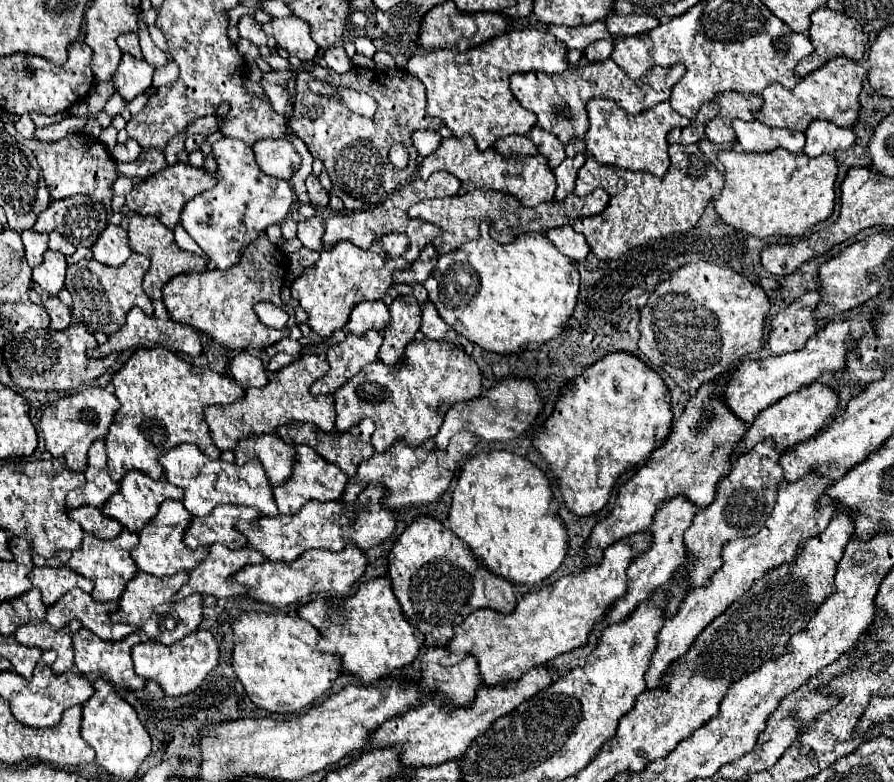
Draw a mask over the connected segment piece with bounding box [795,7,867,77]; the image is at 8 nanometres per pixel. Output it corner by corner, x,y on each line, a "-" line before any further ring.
827,7
811,13
809,39
811,39
815,51
795,67
795,73
799,77
809,75
811,71
823,67
827,61
831,61
835,57
849,57
853,61
859,61
859,59
863,59
865,45
867,45
867,33
863,31
863,27
857,21
849,19
845,13
839,13
839,11
833,11
833,9
827,9

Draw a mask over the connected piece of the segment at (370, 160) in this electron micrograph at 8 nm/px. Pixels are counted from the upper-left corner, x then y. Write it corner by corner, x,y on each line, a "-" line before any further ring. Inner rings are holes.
317,65
313,71
301,69
297,73
297,95
289,127
305,141
311,155
323,161
325,171
329,173
335,187
339,187
341,191
345,191
355,199
361,199
365,207
373,207
383,199
387,199
391,191
405,185
409,177
415,173
419,153
411,143
411,133
419,129
439,129
443,125
441,119
427,115
425,105
427,105
425,87
413,75
407,75
405,79
391,79
385,73
377,73
375,69
351,69
349,73
339,75
333,69
-
311,79
319,79
335,87
349,87
359,93
373,95
373,99
379,103
375,117
365,119
349,111
341,101
311,93
309,89
-
398,143
409,149
409,167
403,171
395,169
389,163
389,151

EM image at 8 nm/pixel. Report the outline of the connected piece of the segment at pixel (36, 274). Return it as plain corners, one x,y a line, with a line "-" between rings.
47,251
43,265
33,269
33,279
39,283
43,291
57,297
59,291
65,289
65,273
67,273
65,255
57,251

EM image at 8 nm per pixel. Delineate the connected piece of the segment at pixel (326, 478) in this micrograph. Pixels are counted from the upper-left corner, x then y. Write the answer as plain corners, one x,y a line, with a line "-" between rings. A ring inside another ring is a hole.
297,445
295,451
297,451
297,463
295,463
293,475
283,485
279,485
279,487
273,489
275,503
277,503
281,515
293,515
293,513
297,513
311,499
317,499
317,501
335,501
335,499
339,499
343,495
343,489
347,485
347,475
339,467
335,467
333,463
325,461
311,447

